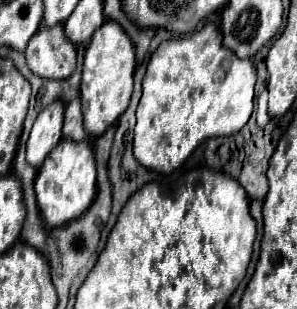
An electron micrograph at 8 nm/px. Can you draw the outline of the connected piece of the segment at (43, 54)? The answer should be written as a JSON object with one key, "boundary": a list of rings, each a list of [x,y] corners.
{"boundary":[[[62,23],[52,25],[52,27],[42,25],[36,31],[36,35],[30,39],[30,43],[26,47],[26,63],[28,63],[32,73],[46,77],[46,79],[66,79],[74,73],[74,69],[76,69],[76,47],[64,35]]]}

